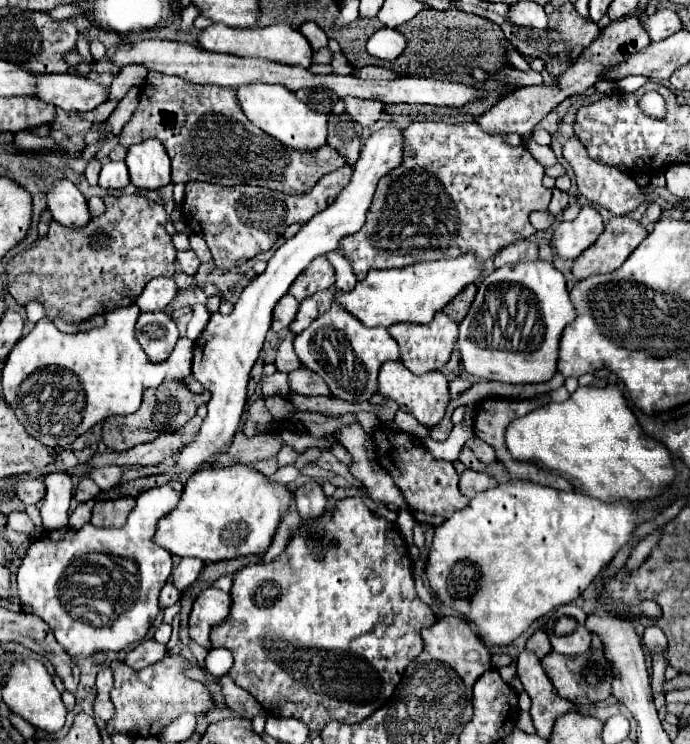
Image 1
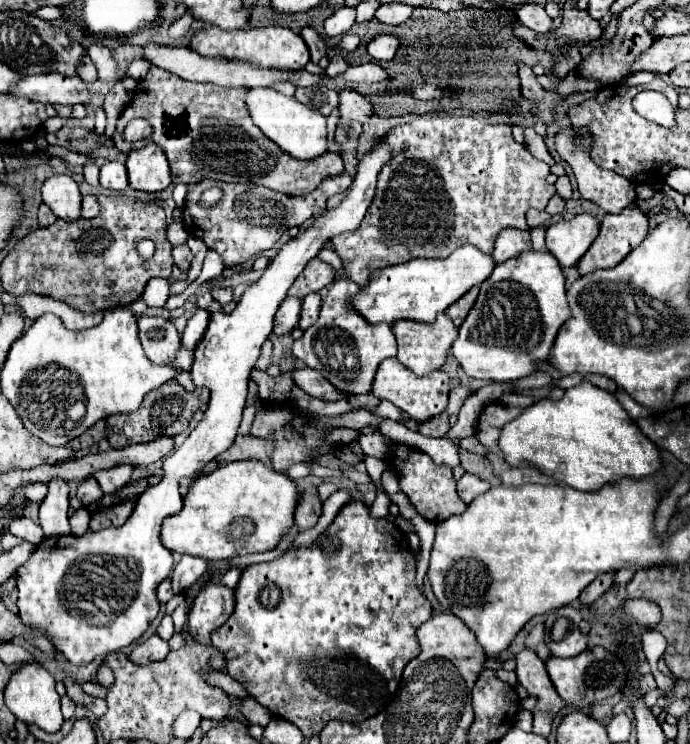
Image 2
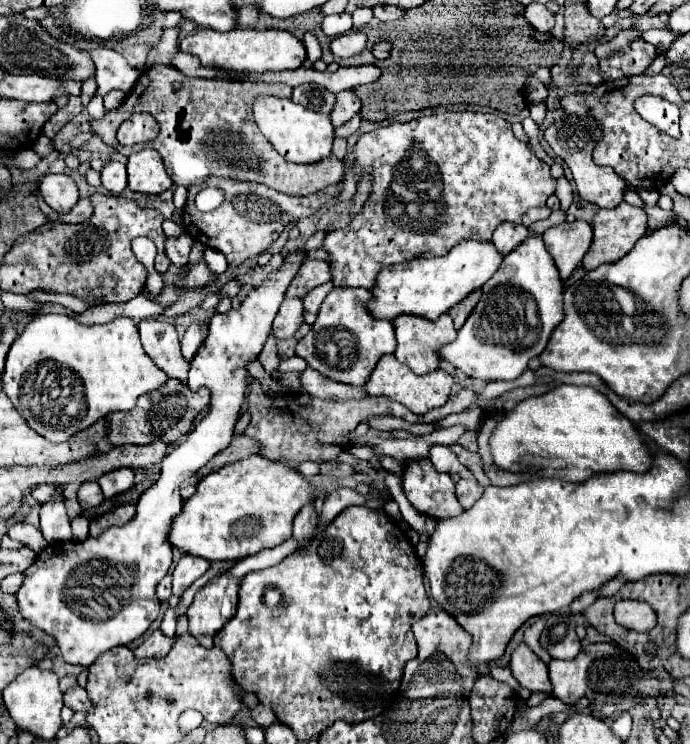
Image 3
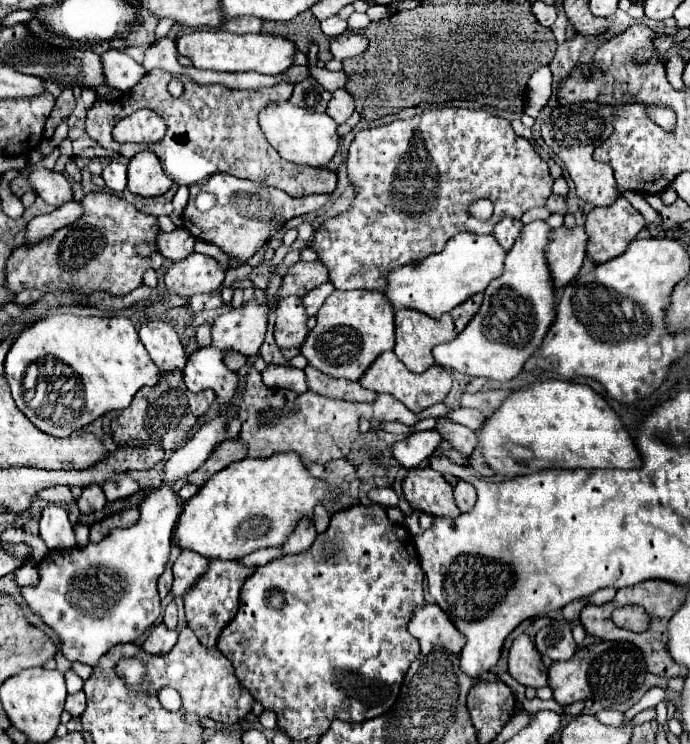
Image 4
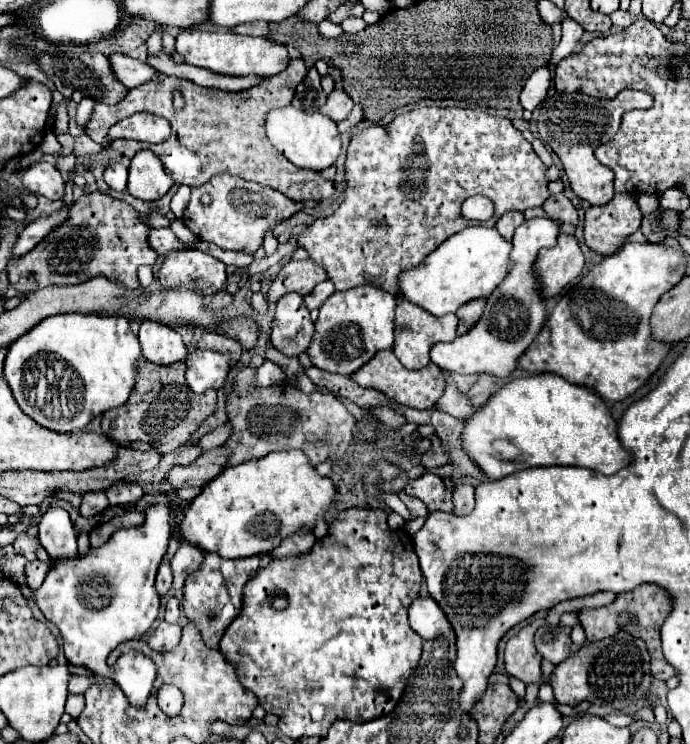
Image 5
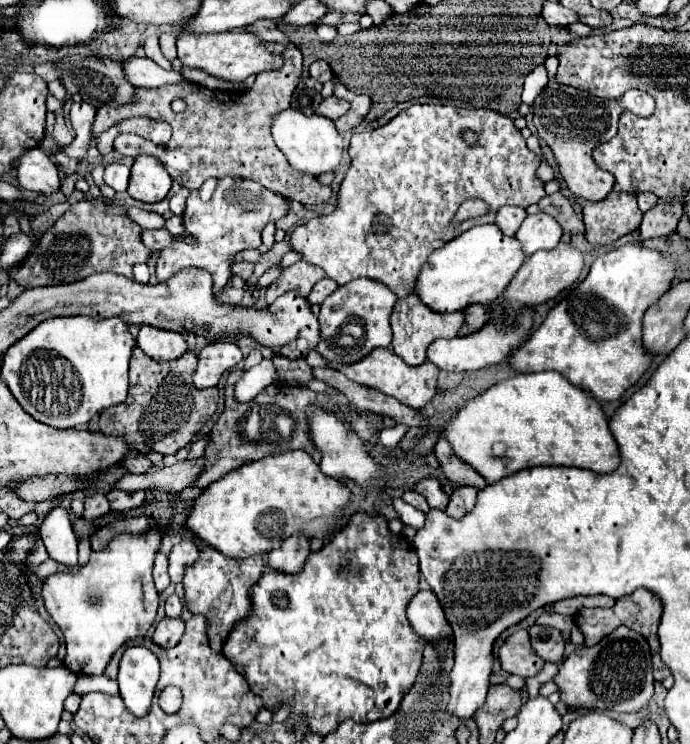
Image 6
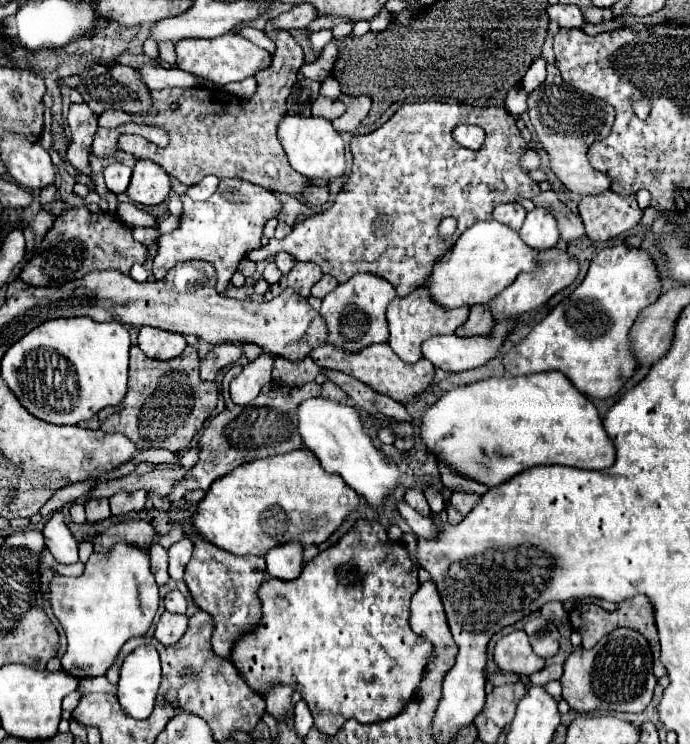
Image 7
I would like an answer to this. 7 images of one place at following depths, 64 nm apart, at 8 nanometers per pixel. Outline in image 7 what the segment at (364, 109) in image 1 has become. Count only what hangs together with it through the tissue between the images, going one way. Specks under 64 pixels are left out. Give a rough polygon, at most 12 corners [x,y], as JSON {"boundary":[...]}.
{"boundary":[[320,96],[312,114],[336,120],[346,106],[340,100]]}

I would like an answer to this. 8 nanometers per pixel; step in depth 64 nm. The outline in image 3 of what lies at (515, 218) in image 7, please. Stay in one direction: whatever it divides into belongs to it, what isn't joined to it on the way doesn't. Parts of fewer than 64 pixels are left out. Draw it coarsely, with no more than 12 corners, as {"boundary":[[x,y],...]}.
{"boundary":[[504,222],[492,242],[506,256],[528,238],[522,224]]}

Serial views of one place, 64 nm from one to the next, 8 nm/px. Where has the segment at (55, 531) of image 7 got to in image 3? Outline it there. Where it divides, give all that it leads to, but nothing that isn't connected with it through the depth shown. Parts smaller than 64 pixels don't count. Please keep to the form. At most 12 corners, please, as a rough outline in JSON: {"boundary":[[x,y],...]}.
{"boundary":[[60,490],[40,508],[46,542],[72,540]]}

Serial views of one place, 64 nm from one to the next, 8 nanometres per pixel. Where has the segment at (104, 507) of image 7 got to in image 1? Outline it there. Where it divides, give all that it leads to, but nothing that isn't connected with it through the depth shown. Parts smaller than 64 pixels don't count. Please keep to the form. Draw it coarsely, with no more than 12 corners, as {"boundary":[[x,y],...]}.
{"boundary":[[88,476],[80,480],[74,498],[90,502],[98,498],[100,488]]}

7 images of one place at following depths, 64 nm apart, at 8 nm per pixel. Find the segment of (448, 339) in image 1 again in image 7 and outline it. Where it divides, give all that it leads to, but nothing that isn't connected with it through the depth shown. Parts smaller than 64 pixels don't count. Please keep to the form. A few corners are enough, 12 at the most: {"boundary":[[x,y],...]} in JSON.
{"boundary":[[426,288],[388,306],[390,348],[404,362],[422,342],[454,334],[468,306],[444,310]]}

